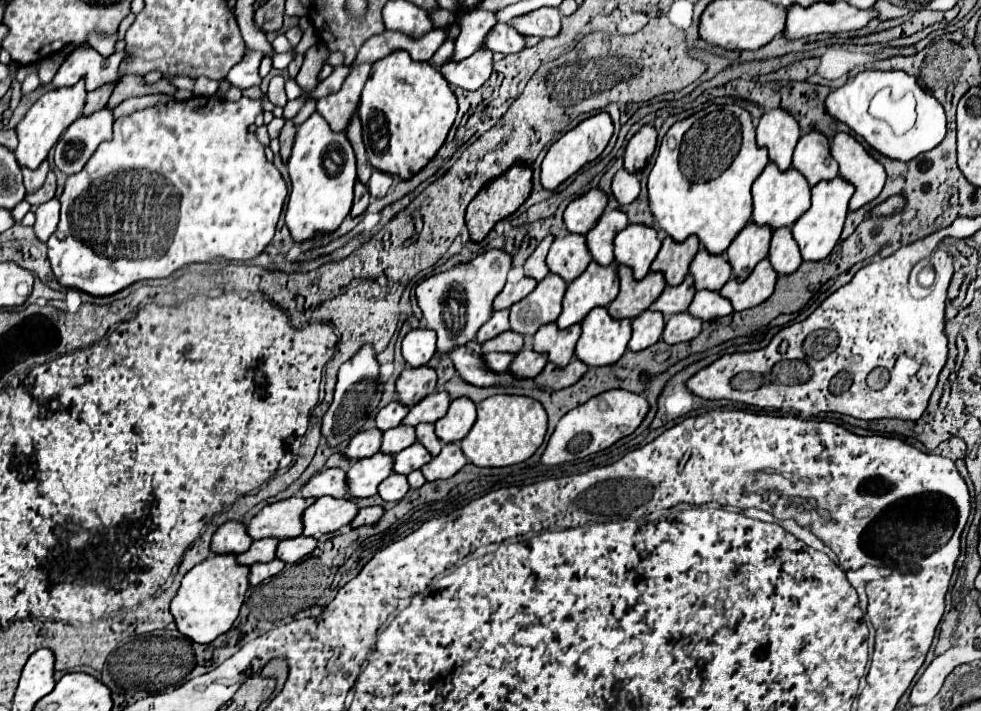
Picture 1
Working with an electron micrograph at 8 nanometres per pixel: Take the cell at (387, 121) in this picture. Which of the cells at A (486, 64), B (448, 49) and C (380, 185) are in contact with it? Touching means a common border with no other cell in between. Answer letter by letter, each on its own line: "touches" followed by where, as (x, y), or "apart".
A: touches (445, 78)
B: touches (433, 64)
C: touches (384, 172)

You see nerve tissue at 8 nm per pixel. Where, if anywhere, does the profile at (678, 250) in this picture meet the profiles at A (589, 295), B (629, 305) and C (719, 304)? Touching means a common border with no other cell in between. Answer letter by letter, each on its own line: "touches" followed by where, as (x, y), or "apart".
A: apart
B: touches (662, 274)
C: apart

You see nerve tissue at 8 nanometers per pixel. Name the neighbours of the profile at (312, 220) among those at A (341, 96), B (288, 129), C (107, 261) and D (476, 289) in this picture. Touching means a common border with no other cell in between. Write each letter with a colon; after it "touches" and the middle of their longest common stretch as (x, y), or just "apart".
A: touches (328, 123)
B: touches (292, 145)
C: touches (287, 196)
D: apart

